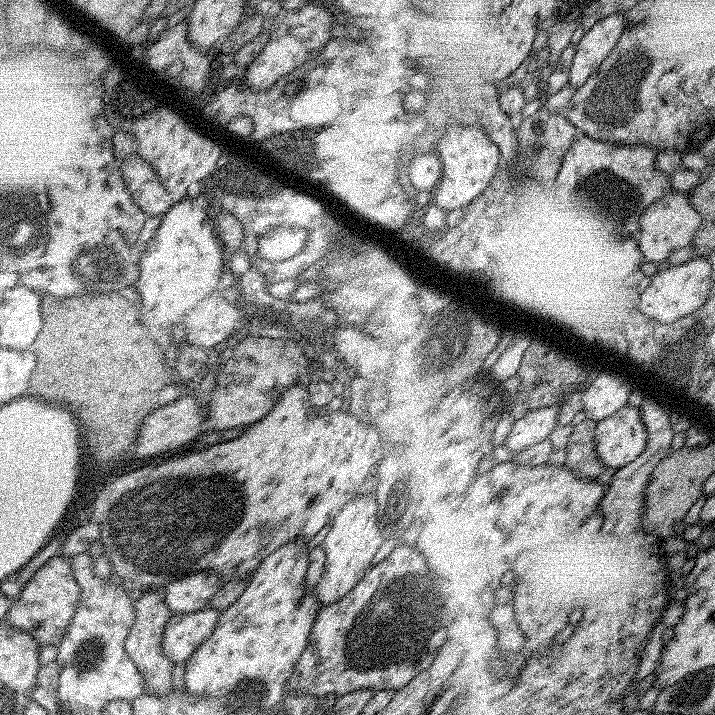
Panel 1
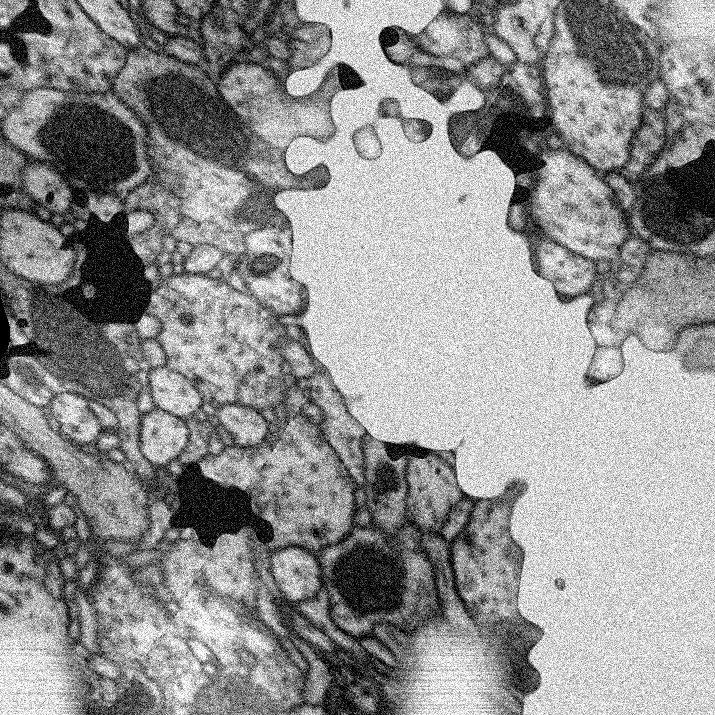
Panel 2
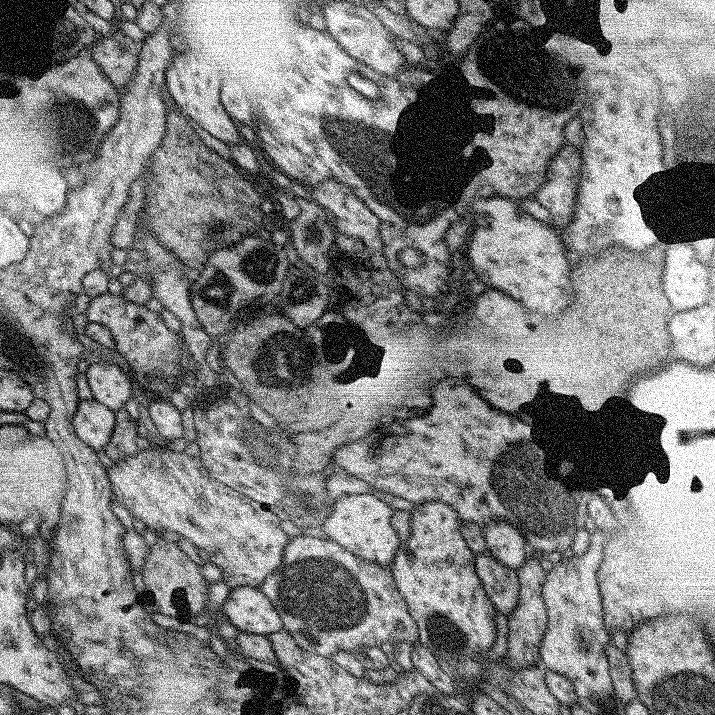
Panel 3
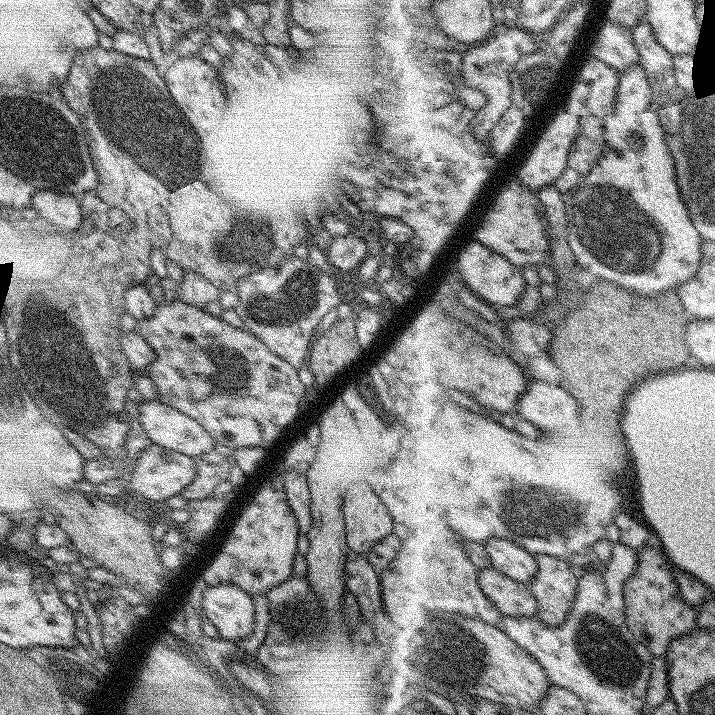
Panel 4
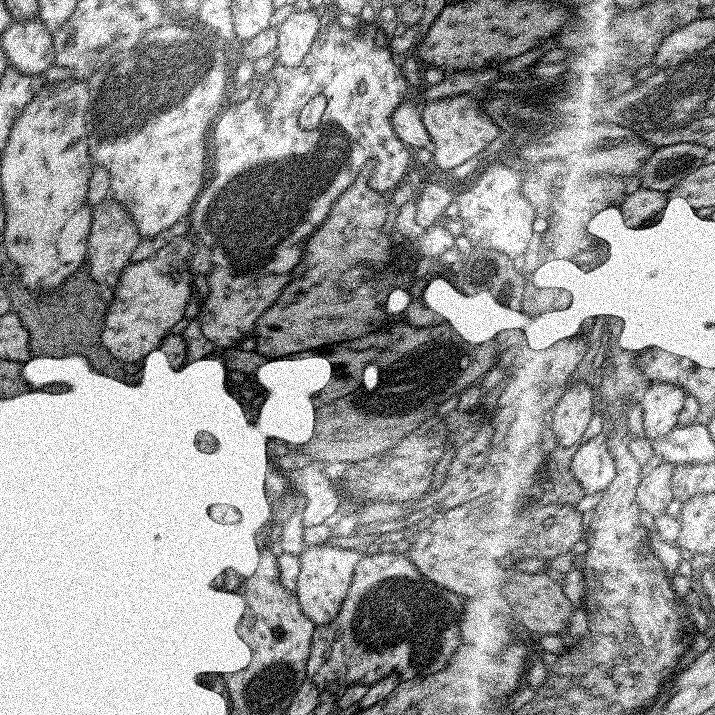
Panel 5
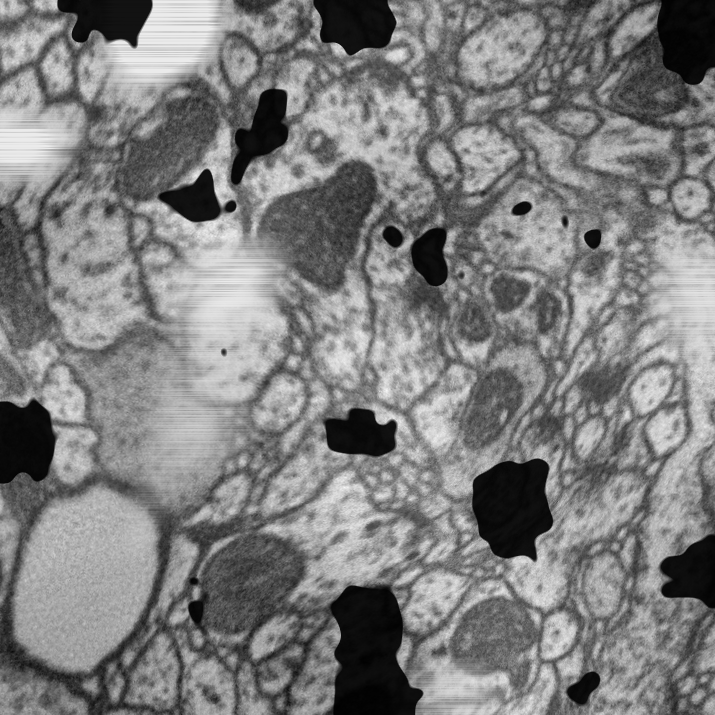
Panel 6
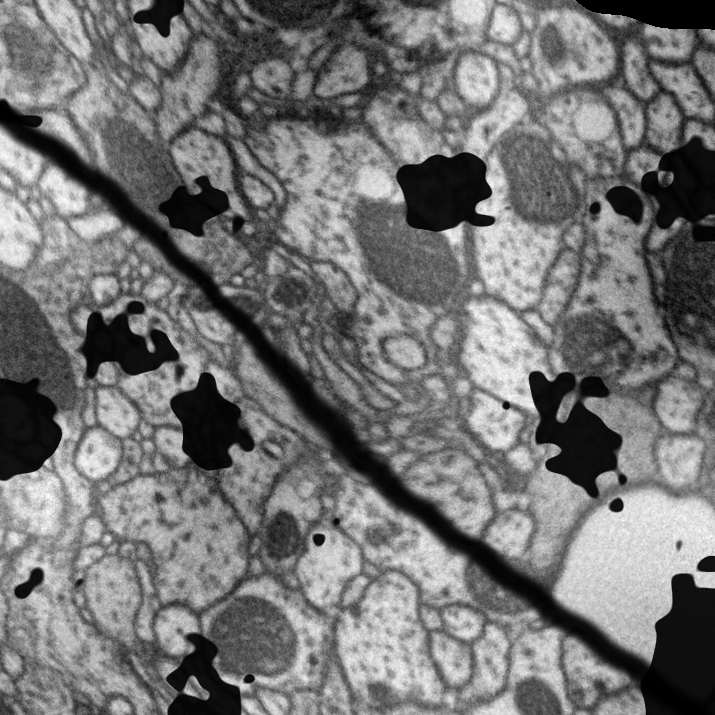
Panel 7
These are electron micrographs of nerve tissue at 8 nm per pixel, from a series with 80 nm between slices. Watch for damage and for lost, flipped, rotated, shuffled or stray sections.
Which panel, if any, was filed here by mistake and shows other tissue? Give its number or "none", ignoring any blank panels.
none

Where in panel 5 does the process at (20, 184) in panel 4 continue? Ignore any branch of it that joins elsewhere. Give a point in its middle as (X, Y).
(711, 185)

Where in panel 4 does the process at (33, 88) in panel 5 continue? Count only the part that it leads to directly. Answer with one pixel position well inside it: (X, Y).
(634, 96)

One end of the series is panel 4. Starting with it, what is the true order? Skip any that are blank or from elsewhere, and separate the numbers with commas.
4, 2, 7, 1, 3, 6, 5

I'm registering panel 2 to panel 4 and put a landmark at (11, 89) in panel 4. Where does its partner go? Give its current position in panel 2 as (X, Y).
(61, 92)

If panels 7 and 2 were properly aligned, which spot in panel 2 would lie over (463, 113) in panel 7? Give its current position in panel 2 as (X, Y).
(494, 6)

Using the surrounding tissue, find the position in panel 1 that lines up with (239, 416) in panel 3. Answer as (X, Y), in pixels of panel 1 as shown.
(451, 415)

